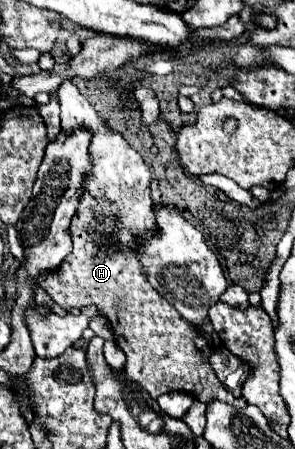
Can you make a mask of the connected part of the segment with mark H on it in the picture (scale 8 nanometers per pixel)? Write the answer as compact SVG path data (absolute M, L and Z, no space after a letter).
M64 81L56 93L60 97L64 135L72 135L78 127L86 127L92 133L88 147L92 171L84 179L82 199L70 225L74 249L62 261L58 273L40 279L42 289L68 311L96 305L112 325L116 343L126 355L128 377L146 389L152 399L170 391L186 391L200 403L218 399L232 407L246 407L246 399L230 395L214 375L210 367L214 349L208 339L198 327L186 323L186 319L182 319L148 283L148 275L140 261L140 245L142 239L150 239L156 227L150 199L150 167L118 131L104 123L72 81Z

